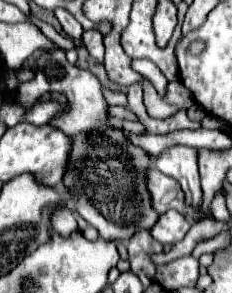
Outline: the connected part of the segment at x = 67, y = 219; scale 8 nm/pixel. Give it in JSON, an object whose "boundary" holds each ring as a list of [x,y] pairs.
{"boundary":[[[59,210],[59,214],[55,214],[55,222],[53,222],[53,230],[57,234],[61,234],[63,238],[69,238],[69,234],[77,232],[77,220],[75,214],[71,214],[71,210]]]}

